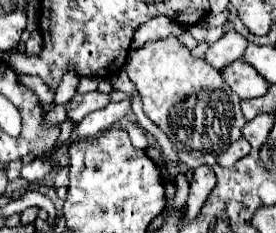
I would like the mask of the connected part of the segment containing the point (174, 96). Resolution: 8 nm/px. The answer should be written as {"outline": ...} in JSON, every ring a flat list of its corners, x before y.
{"outline":[[178,36,154,40,130,52,124,70,136,84,146,116,168,134,178,150,192,156,202,156,206,152,220,154,234,140,242,138,246,118,240,110,238,94,224,84,220,70,208,66,202,58,194,58,190,50,180,44]]}

